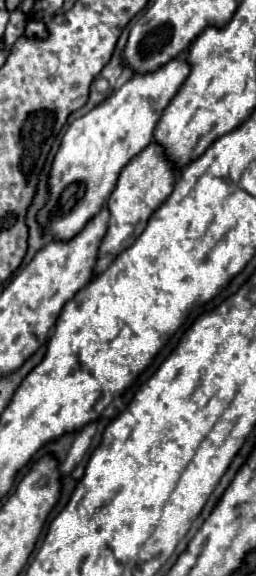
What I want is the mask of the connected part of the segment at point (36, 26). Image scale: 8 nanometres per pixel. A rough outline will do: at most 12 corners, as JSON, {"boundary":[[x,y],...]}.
{"boundary":[[30,20],[24,32],[28,38],[46,38],[46,26]]}

